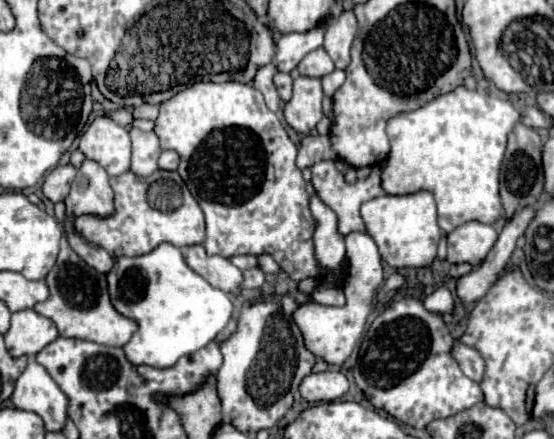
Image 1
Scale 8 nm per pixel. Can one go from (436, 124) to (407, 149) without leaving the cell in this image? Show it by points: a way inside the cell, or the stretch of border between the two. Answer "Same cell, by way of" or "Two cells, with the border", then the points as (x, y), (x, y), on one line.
Same cell, by way of (416, 129)

